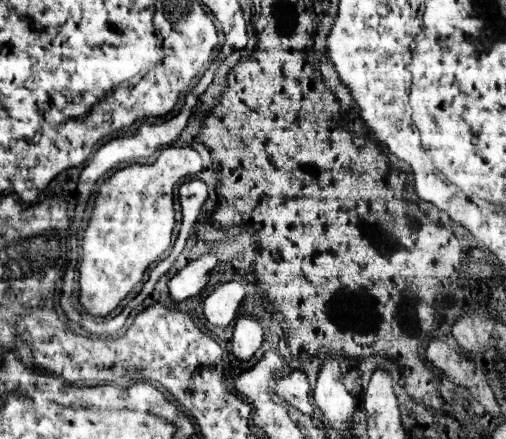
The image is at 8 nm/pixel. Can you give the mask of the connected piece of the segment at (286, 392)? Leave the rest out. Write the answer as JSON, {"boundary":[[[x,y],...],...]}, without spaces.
{"boundary":[[[292,370],[288,376],[278,378],[274,390],[290,406],[298,408],[304,414],[312,414],[314,406],[312,406],[312,398],[310,398],[310,384],[302,370]]]}

